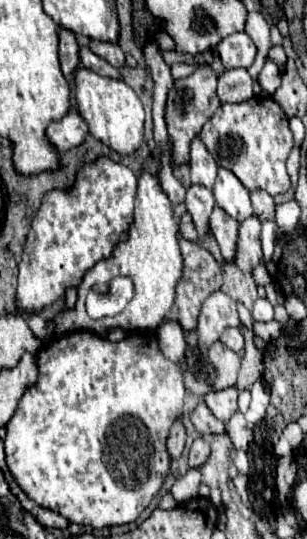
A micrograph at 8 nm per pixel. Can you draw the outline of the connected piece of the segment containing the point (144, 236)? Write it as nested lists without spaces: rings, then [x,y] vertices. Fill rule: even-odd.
[[[149,157],[145,161],[145,171],[139,179],[139,189],[137,189],[137,199],[135,199],[135,221],[129,229],[127,241],[119,243],[115,247],[115,253],[107,261],[99,261],[93,269],[87,271],[79,285],[79,297],[73,309],[63,309],[57,313],[53,321],[55,325],[55,335],[65,335],[71,331],[91,331],[101,337],[107,337],[109,331],[121,327],[125,331],[155,331],[163,317],[169,313],[175,297],[175,285],[181,277],[183,269],[183,257],[177,245],[177,223],[173,219],[173,209],[167,199],[167,195],[159,187],[157,171],[159,163],[157,157]],[[117,277],[129,277],[135,287],[133,299],[127,303],[127,307],[113,315],[113,317],[103,317],[103,319],[91,319],[85,309],[85,299],[91,289],[97,293],[105,295],[109,293],[109,283]]]

